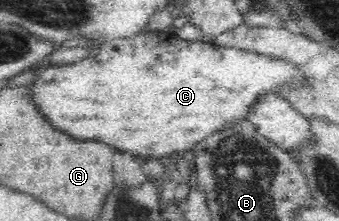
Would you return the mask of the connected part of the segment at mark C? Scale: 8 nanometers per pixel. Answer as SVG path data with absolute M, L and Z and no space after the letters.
M142 31L136 33L136 35L118 37L108 42L102 41L99 45L98 53L95 56L86 55L83 59L68 64L39 66L36 77L31 82L32 85L26 85L26 87L30 89L30 101L28 102L36 105L36 110L42 113L42 117L56 131L62 131L66 135L72 135L78 141L100 141L100 143L106 143L106 145L114 147L120 153L144 155L144 158L162 158L166 157L166 155L176 156L178 153L194 147L194 143L198 143L198 139L204 139L206 135L210 135L210 131L214 131L214 127L222 127L224 123L232 123L234 119L244 119L246 107L250 107L250 103L254 103L254 97L256 95L260 95L262 91L273 91L276 84L283 83L284 80L291 79L294 75L294 66L290 66L288 62L276 60L265 55L238 48L222 47L214 43L202 42L201 40L184 41L184 39L170 32Z

